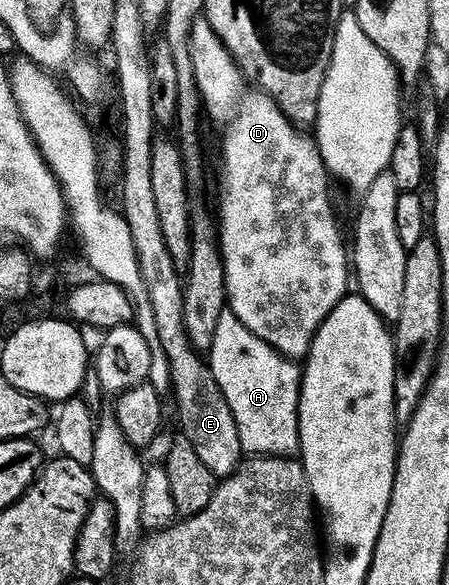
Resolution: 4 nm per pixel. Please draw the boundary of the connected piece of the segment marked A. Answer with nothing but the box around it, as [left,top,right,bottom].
[207,308,302,456]

